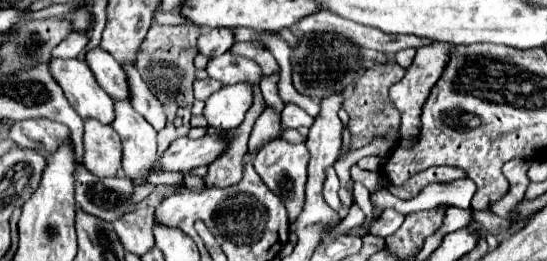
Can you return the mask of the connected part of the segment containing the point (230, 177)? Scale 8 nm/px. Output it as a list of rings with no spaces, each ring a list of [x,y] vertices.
[[[255,82],[253,90],[255,90],[255,100],[253,100],[253,106],[247,110],[243,124],[239,128],[227,132],[227,134],[235,136],[231,142],[231,148],[221,158],[217,158],[213,164],[208,166],[207,178],[204,179],[207,186],[231,186],[231,184],[239,182],[239,178],[243,174],[243,156],[247,152],[249,134],[253,130],[255,120],[265,110],[263,108],[265,100],[261,96],[259,82]]]

